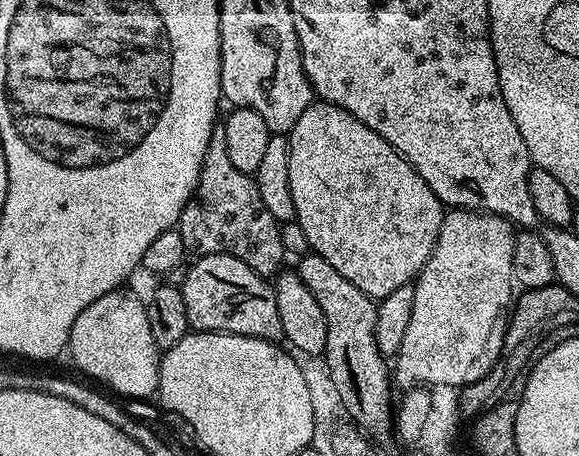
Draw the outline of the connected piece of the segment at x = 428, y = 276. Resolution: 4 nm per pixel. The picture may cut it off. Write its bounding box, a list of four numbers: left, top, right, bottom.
[393,209,516,389]

